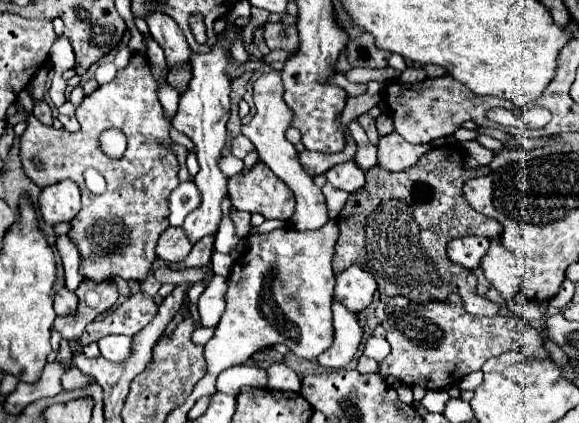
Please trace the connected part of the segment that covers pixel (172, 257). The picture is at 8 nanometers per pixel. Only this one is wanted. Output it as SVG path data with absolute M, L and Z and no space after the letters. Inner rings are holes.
M169 227L167 231L163 231L163 235L159 237L157 243L157 256L167 263L181 263L187 253L191 251L191 241L185 237L181 227Z

